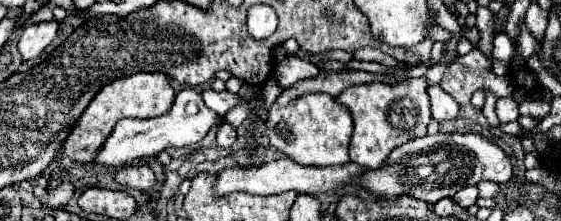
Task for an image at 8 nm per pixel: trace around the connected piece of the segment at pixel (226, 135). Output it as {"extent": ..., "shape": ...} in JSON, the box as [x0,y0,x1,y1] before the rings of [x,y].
{"extent":[216,124,236,148],"shape":[[[220,124],[220,128],[218,128],[218,136],[216,136],[216,140],[218,140],[218,144],[222,146],[222,148],[230,148],[232,144],[234,144],[234,140],[236,140],[236,130],[230,126],[230,124]]]}

